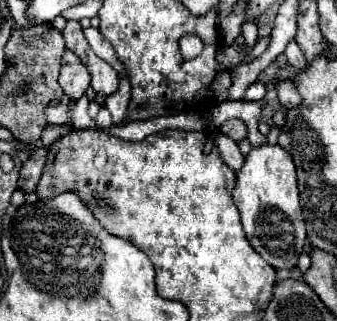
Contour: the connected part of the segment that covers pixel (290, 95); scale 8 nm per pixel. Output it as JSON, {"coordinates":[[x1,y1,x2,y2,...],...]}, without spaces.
{"coordinates":[[281,80,281,82,277,82,275,90,277,90,277,94,279,94,279,102,281,102,281,106,285,106,287,110,289,110,289,108,297,108,297,106,301,106,303,100,301,100,301,94,297,92,297,88,295,88,293,82,285,82,285,80]]}

